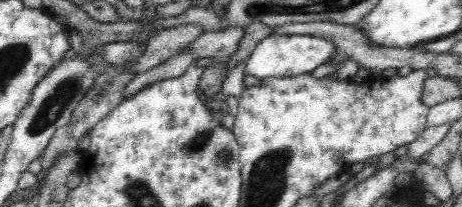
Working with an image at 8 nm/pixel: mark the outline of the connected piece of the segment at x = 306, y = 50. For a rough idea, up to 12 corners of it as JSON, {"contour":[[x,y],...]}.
{"contour":[[312,35],[258,42],[245,74],[257,79],[313,72],[336,55]]}

